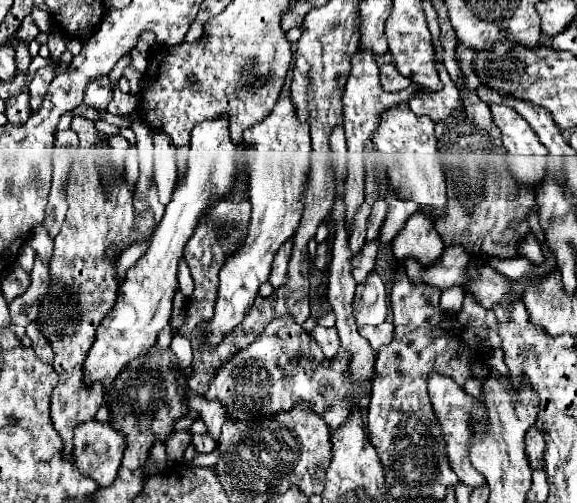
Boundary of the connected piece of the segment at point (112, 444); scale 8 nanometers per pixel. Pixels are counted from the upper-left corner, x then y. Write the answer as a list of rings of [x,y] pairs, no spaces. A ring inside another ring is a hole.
[[[87,421],[75,427],[75,465],[77,469],[107,487],[115,481],[121,457],[125,451],[125,437],[109,423]]]

